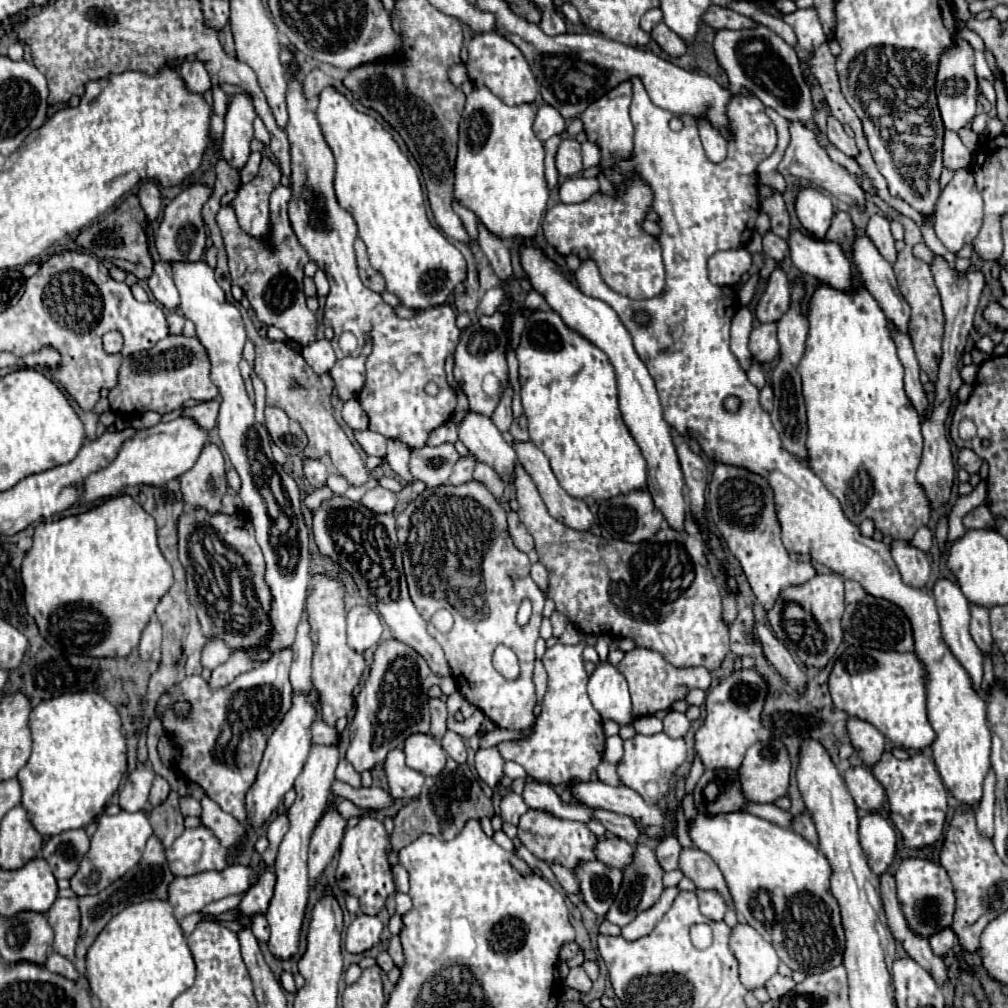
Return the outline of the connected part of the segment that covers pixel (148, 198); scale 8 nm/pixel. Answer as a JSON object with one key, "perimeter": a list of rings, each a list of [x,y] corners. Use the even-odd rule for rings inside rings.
{"perimeter":[[[146,181],[140,185],[140,191],[138,191],[138,199],[140,199],[140,205],[146,213],[146,219],[152,223],[158,213],[160,213],[160,207],[162,207],[162,197],[160,197],[160,189],[152,183],[152,181]]]}

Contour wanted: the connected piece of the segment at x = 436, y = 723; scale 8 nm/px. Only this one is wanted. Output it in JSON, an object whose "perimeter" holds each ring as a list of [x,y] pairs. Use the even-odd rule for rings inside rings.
{"perimeter":[[[430,699],[428,705],[430,705],[430,713],[432,713],[432,729],[430,729],[430,733],[434,735],[436,741],[440,741],[440,737],[446,733],[446,715],[448,715],[446,703],[440,701],[440,699]]]}

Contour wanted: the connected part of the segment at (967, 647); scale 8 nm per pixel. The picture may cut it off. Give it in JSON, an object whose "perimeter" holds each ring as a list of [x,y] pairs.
{"perimeter":[[[940,577],[934,583],[934,599],[936,599],[936,607],[938,607],[938,615],[940,615],[940,625],[942,625],[942,637],[946,641],[946,645],[950,647],[950,651],[954,653],[954,657],[966,667],[966,671],[972,677],[974,687],[980,691],[980,681],[982,681],[982,653],[978,651],[976,643],[972,641],[968,627],[970,627],[970,603],[964,597],[964,593],[960,591],[960,585],[954,579],[946,579]]]}

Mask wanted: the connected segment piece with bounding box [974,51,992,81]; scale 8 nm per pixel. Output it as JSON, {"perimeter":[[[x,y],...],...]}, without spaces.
{"perimeter":[[[976,51],[976,53],[974,53],[974,67],[976,67],[976,73],[978,73],[980,77],[986,77],[986,79],[992,81],[992,73],[990,73],[990,69],[988,69],[988,65],[986,65],[986,59],[984,59],[984,53],[982,53],[982,51]]]}

